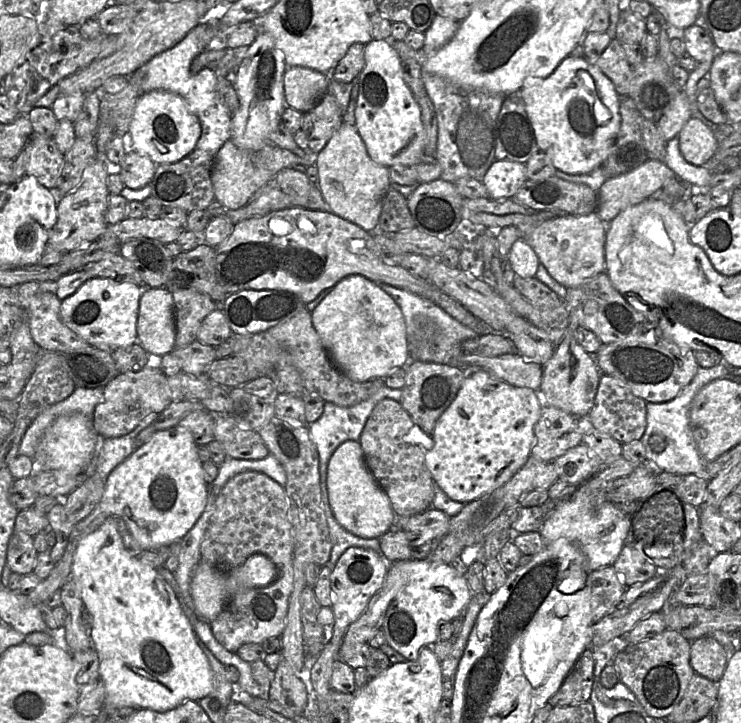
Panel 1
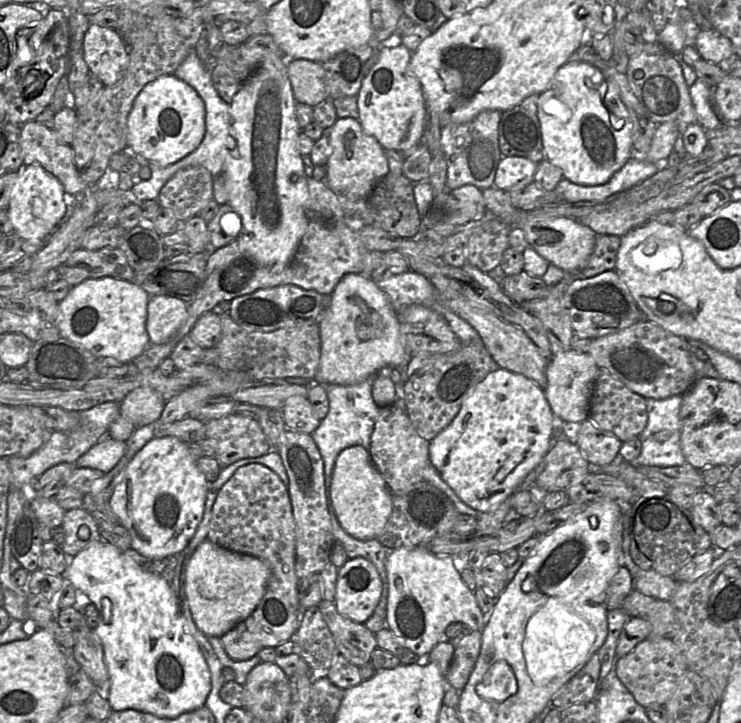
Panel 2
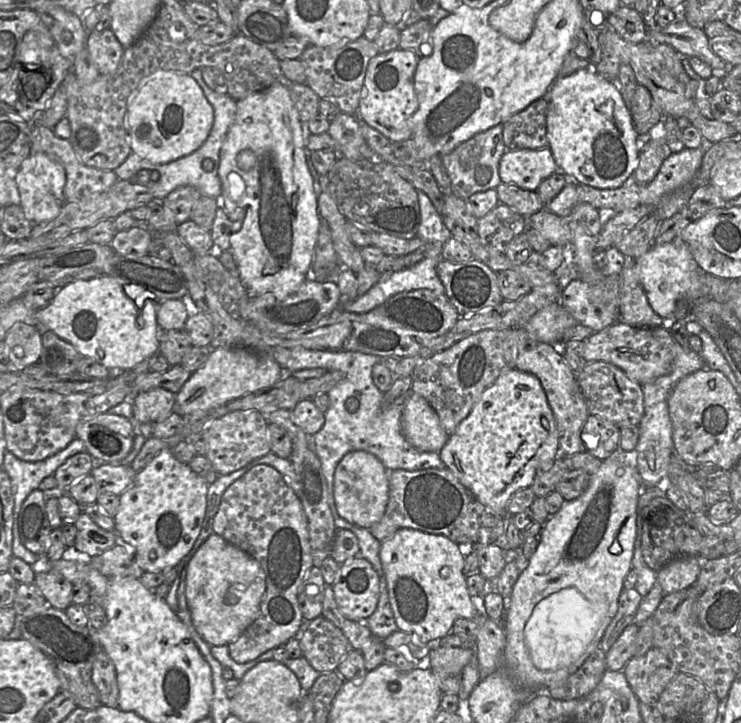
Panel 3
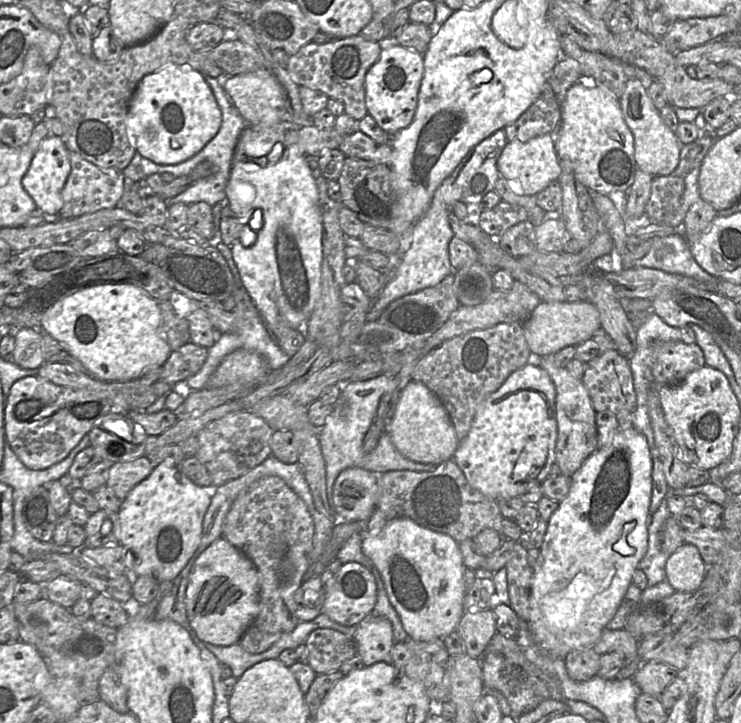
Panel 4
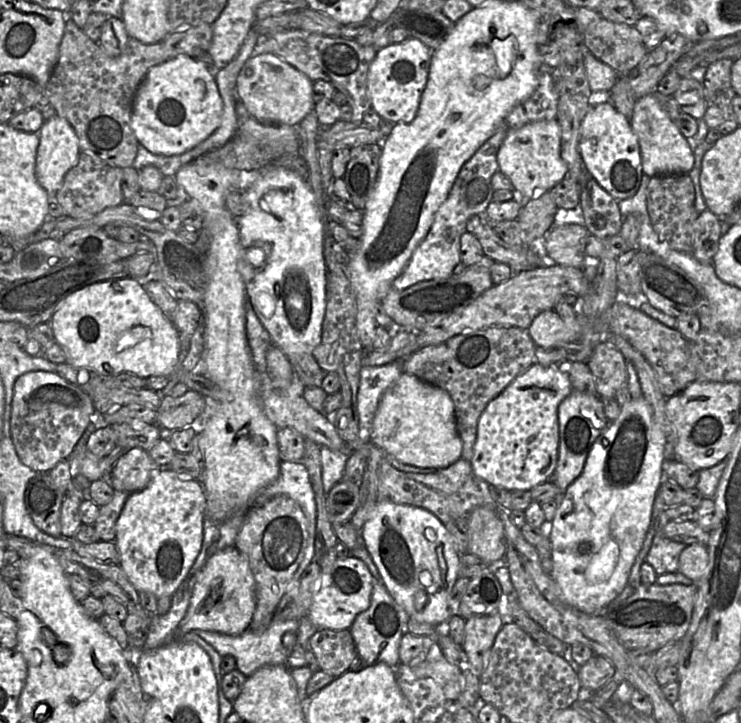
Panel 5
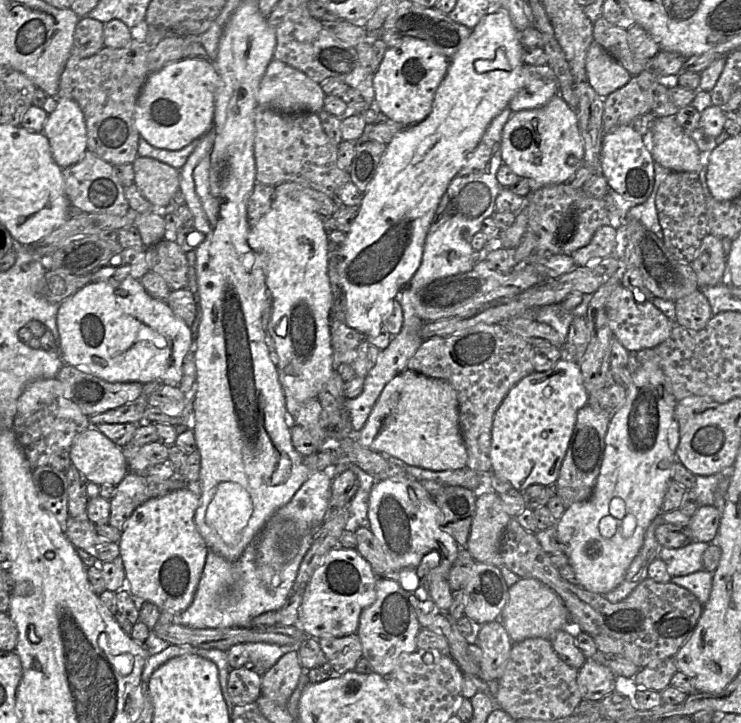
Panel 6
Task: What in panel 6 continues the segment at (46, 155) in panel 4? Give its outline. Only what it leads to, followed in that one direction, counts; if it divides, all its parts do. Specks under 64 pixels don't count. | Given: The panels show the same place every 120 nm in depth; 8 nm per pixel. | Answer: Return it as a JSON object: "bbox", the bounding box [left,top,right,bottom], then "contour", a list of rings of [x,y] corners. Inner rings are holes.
{"bbox":[42,99,87,169],"contour":[[[71,99],[57,100],[55,110],[48,115],[42,131],[49,140],[51,153],[56,164],[64,169],[82,158],[87,151],[87,131],[83,112],[79,105]]]}

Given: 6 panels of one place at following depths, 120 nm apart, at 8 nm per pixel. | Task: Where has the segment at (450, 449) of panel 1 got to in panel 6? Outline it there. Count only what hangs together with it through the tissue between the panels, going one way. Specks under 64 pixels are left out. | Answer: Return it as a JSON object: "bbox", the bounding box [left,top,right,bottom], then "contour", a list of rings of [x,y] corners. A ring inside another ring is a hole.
{"bbox":[491,359,588,492],"contour":[[[560,359],[550,370],[522,378],[498,407],[491,430],[491,470],[522,492],[532,484],[555,484],[573,433],[578,411],[588,405],[588,392],[578,364]]]}

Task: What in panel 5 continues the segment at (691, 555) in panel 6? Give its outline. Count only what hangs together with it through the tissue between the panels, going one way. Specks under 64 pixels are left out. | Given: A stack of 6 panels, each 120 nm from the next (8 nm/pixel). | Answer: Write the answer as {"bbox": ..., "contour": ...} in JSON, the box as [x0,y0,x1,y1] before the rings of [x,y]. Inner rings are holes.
{"bbox":[645,528,686,576],"contour":[[[663,528],[658,529],[645,562],[654,568],[658,576],[677,572],[680,554],[686,546],[667,538]]]}

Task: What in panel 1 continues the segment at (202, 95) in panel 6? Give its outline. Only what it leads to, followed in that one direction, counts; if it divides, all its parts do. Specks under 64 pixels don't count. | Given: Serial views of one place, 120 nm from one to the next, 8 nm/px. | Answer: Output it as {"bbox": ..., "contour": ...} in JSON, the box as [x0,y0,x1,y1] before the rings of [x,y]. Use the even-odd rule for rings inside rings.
{"bbox":[128,90,200,164],"contour":[[[154,90],[144,92],[135,105],[129,124],[128,143],[132,149],[157,164],[171,164],[189,155],[196,148],[200,135],[200,120],[188,109],[180,95]]]}

